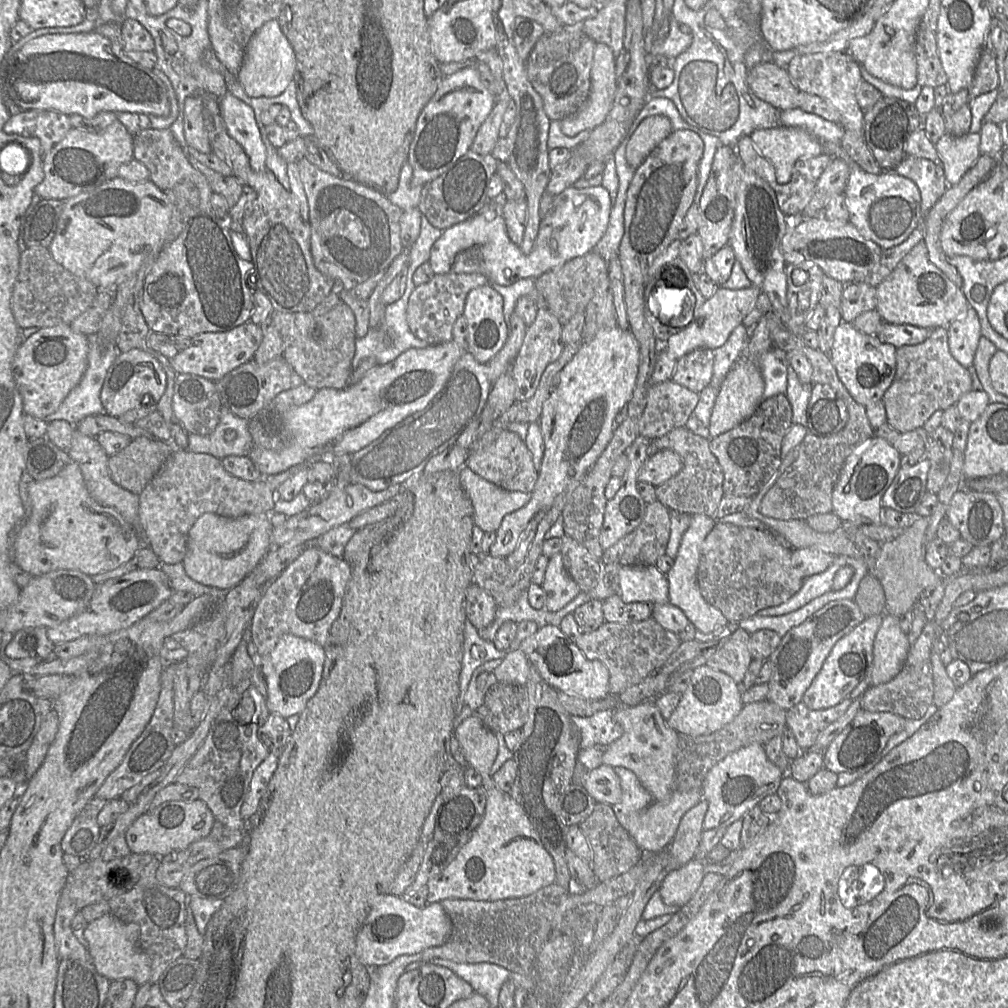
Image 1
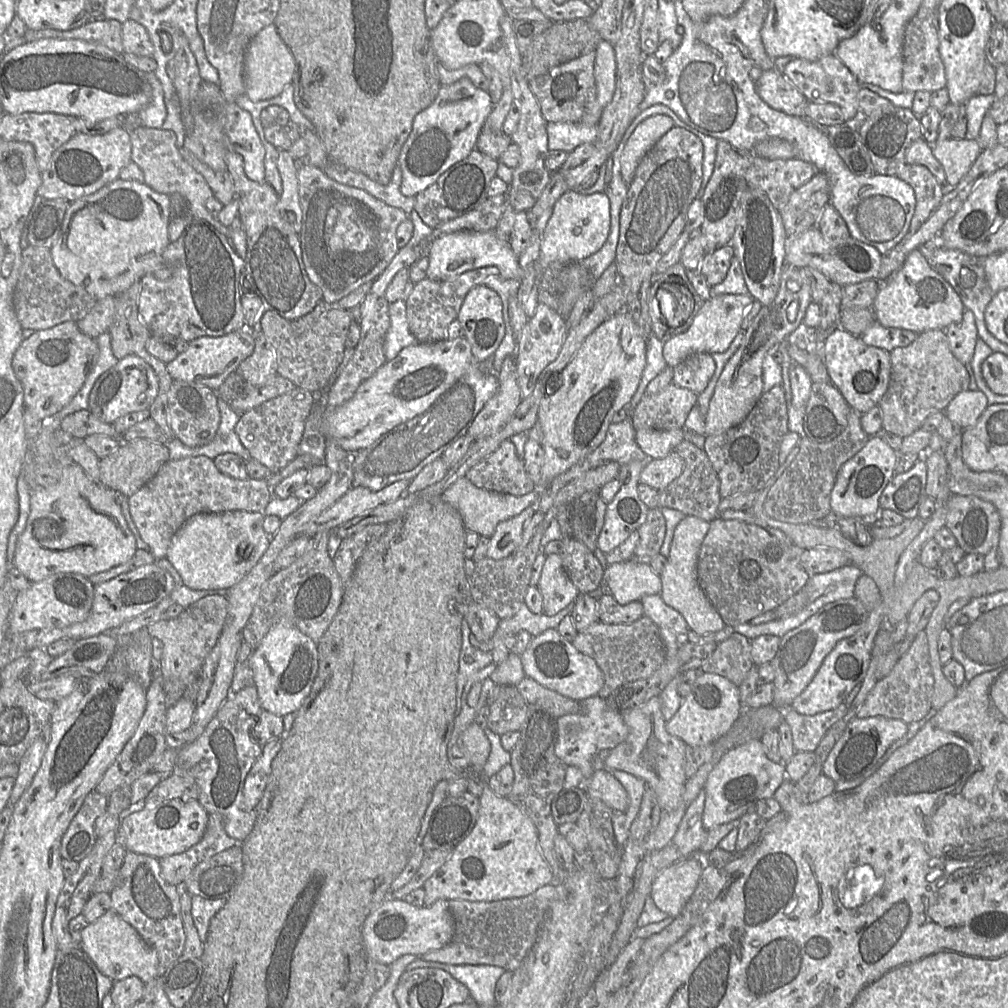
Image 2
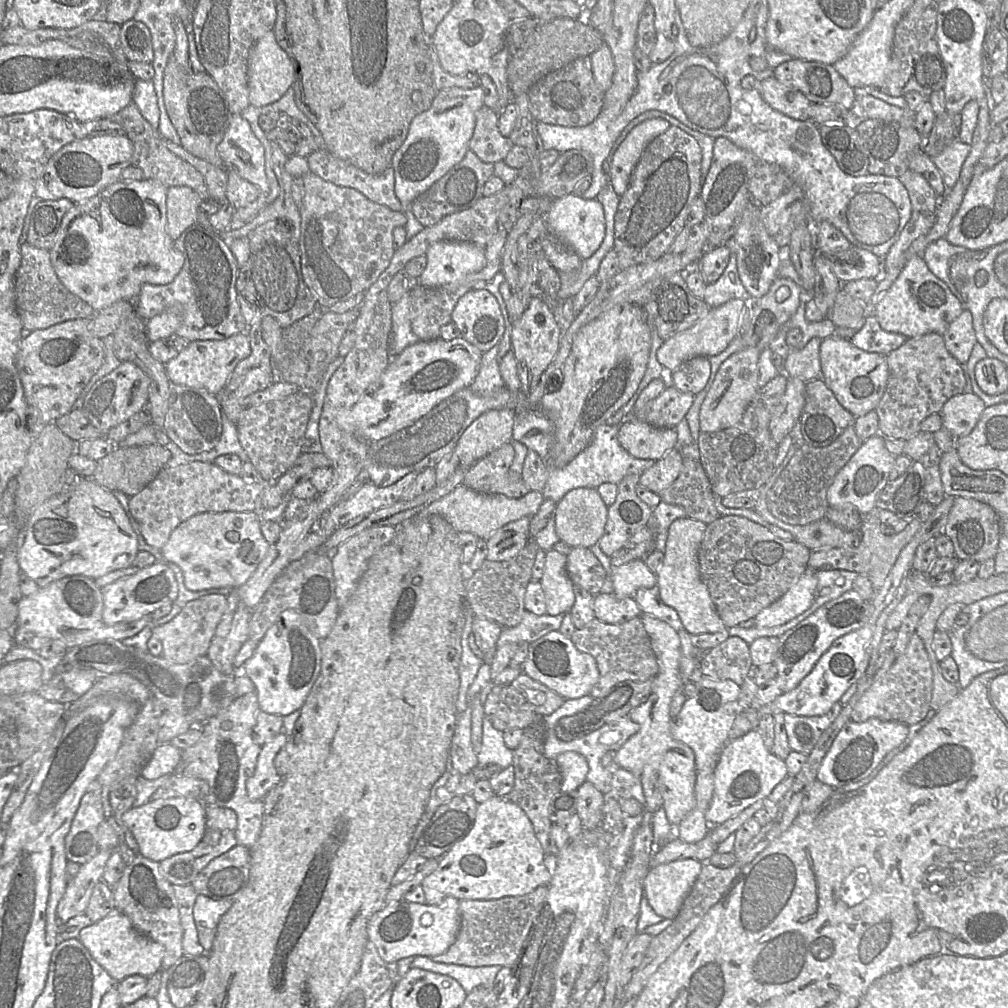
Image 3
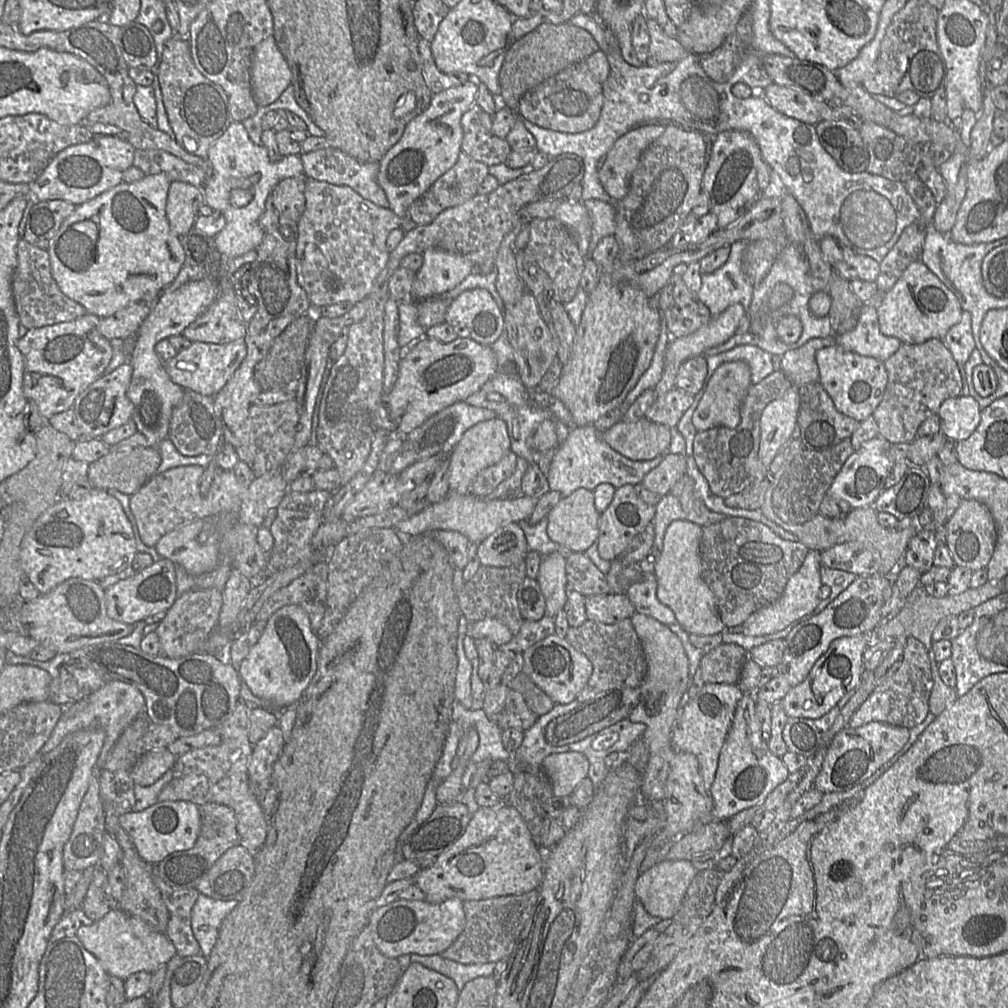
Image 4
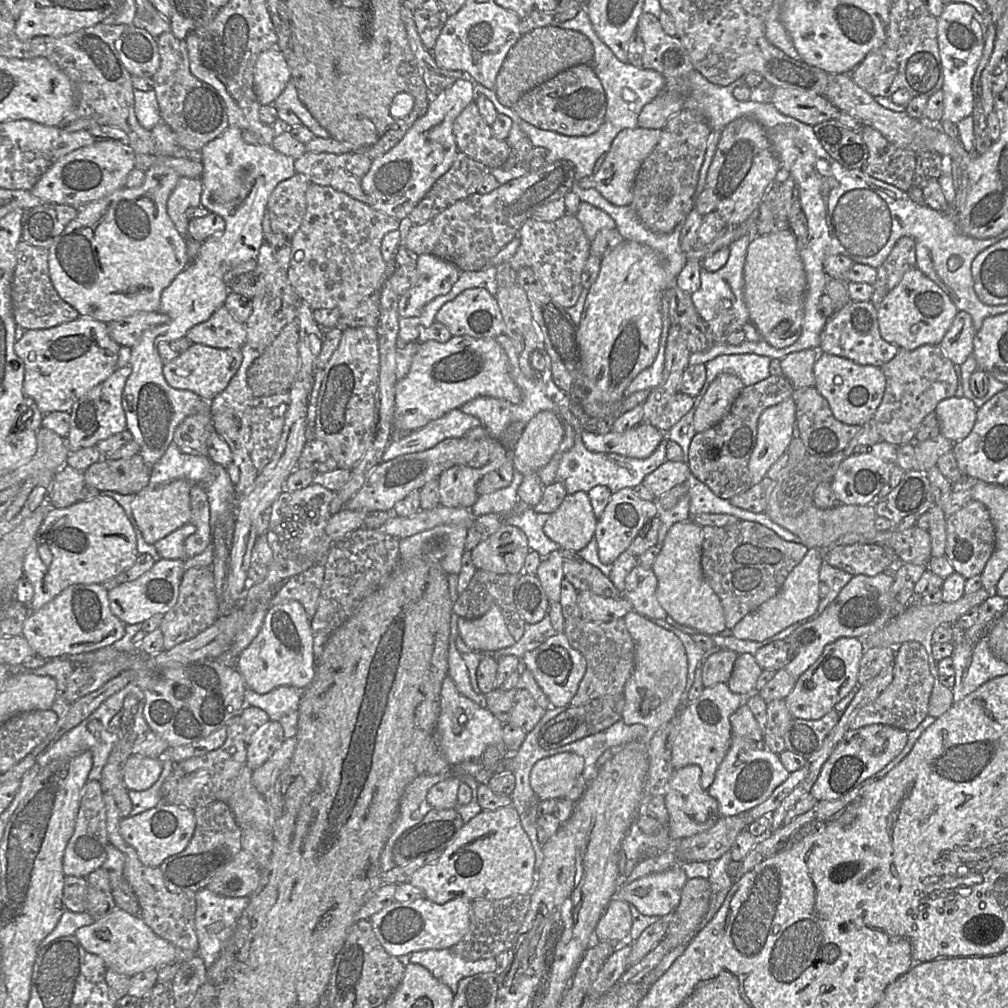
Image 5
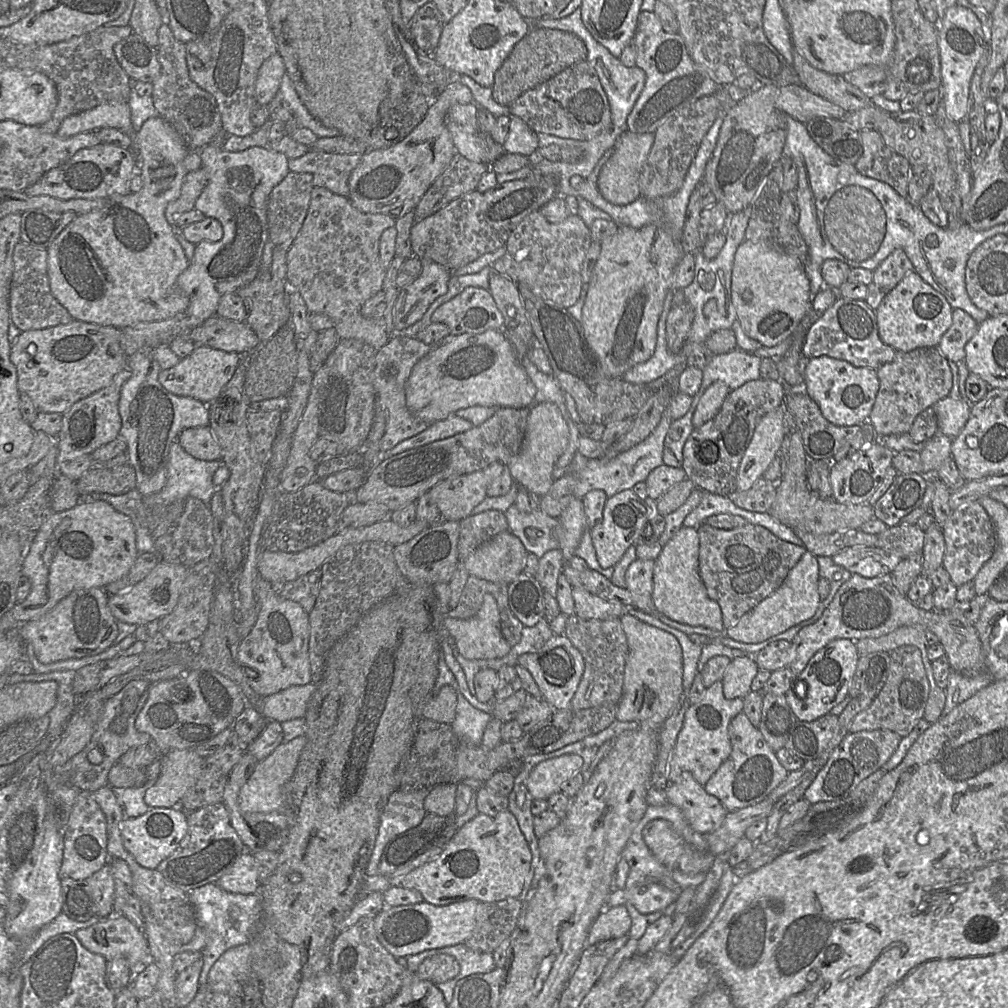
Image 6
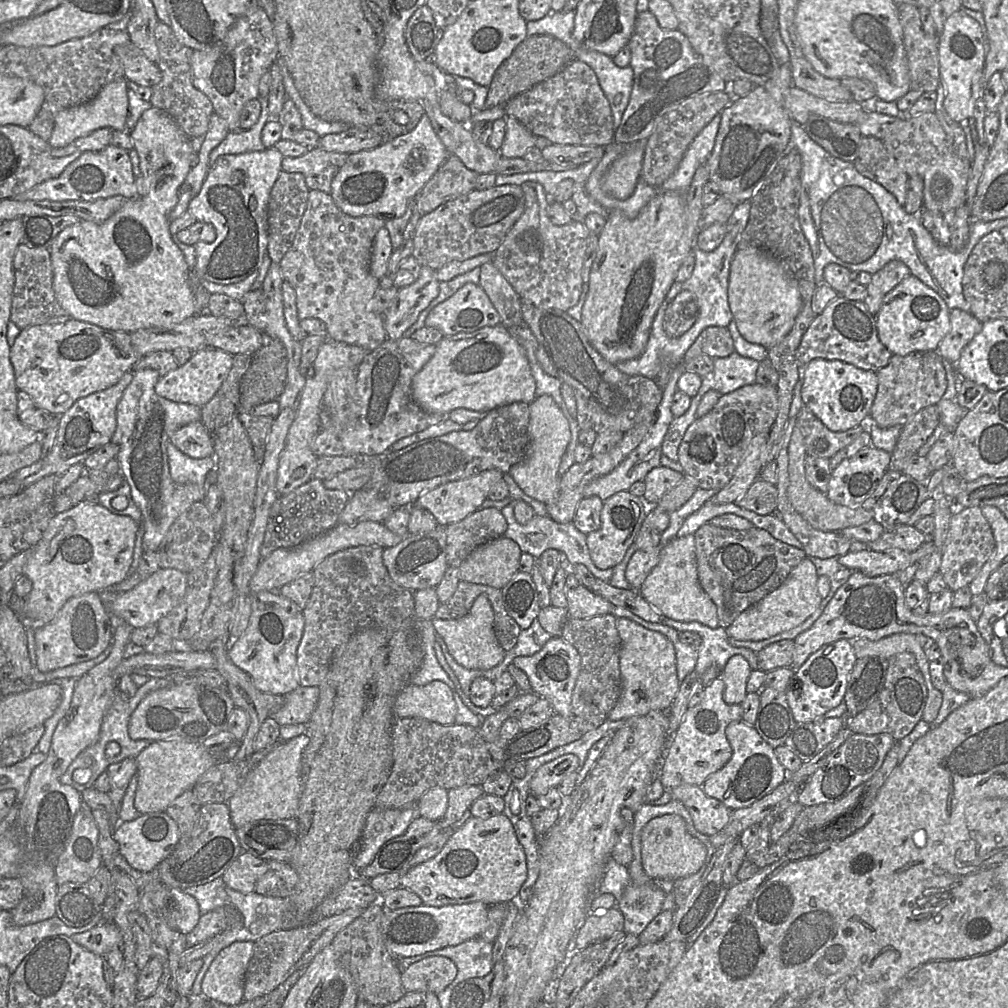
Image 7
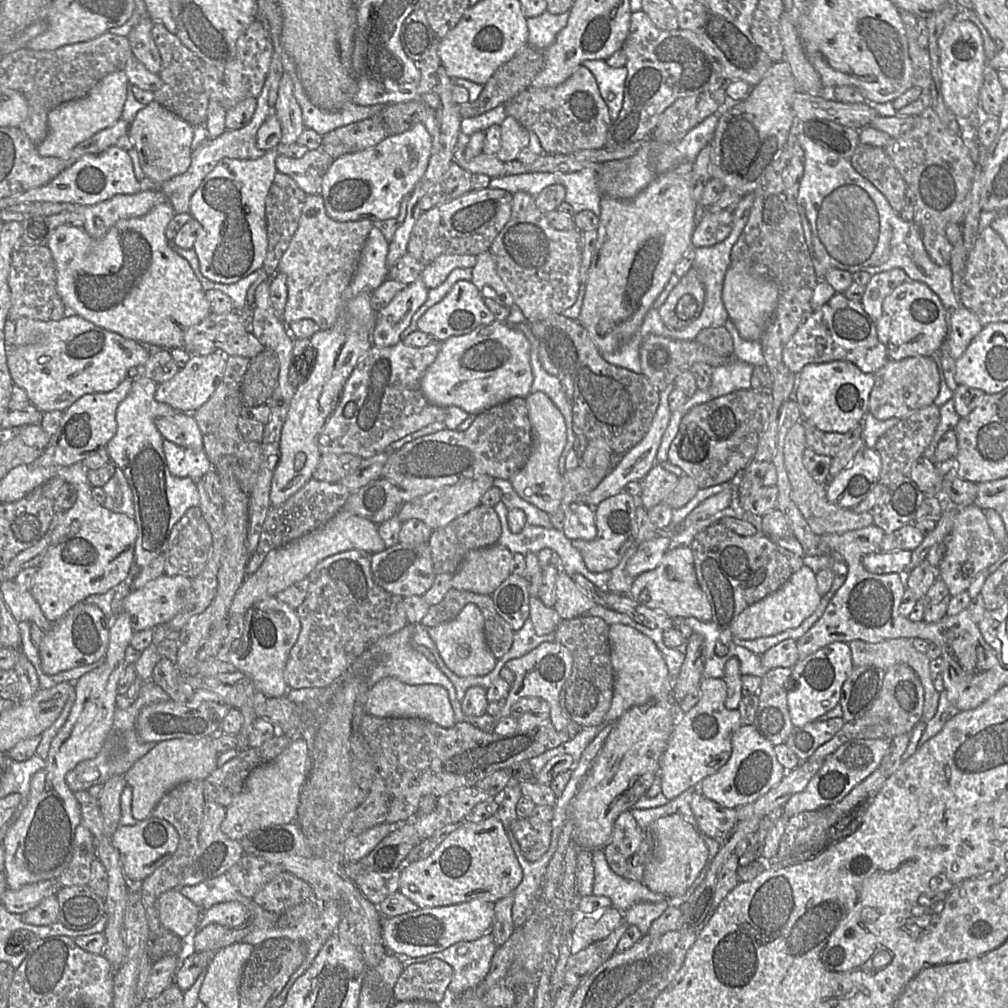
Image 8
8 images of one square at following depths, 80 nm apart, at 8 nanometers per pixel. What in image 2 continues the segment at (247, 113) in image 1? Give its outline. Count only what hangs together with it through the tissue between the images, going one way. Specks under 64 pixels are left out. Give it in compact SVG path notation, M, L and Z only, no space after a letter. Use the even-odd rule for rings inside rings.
M236 102L227 103L225 151L234 151L243 157L244 172L254 182L265 182L265 148L253 124L251 114Z

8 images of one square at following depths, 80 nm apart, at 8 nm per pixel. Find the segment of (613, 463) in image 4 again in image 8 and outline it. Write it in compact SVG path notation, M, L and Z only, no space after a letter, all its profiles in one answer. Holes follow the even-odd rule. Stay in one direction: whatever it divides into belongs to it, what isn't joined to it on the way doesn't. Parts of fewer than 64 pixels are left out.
M673 382L669 384L665 390L660 392L660 404L653 418L650 429L644 438L636 446L619 457L617 465L613 466L598 486L584 497L584 500L581 501L582 503L597 507L602 501L623 492L625 485L629 482L642 481L652 467L657 464L656 454L672 415L668 399L674 387L675 383Z

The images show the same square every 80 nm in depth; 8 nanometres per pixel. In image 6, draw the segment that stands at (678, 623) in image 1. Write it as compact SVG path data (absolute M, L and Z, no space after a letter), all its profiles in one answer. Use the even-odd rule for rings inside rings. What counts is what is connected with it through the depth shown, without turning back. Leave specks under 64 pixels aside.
M637 558L625 574L627 589L632 594L635 607L650 615L658 613L652 600L654 564L655 560Z

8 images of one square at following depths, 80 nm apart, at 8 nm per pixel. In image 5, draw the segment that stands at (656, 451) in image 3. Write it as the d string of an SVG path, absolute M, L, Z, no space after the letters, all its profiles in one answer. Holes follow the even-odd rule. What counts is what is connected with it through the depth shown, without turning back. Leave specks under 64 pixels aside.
M640 422L621 433L610 431L606 434L592 434L582 430L581 438L589 451L644 459L656 450L664 433L651 423Z

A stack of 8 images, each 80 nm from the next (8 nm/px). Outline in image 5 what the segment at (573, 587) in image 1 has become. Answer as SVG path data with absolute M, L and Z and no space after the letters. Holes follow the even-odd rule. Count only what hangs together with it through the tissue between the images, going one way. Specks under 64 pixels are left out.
M558 550L543 557L538 567L537 577L541 582L550 604L560 601L561 582L564 579L564 562L565 559Z

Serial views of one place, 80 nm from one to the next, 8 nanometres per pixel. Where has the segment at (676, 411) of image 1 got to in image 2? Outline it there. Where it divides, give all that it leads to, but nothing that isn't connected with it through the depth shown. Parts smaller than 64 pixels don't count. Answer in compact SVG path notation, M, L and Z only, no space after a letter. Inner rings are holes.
M671 383L656 394L644 394L629 417L635 430L683 429L697 398L695 392Z

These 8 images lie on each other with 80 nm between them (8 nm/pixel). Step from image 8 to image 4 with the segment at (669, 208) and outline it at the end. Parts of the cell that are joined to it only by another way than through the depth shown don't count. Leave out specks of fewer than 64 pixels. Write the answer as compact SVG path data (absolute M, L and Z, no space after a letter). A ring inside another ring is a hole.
M600 272L599 280L592 292L588 294L585 308L583 310L581 320L576 326L576 333L572 350L570 353L569 360L561 368L561 374L559 381L554 389L549 392L550 395L559 399L570 411L574 422L577 427L584 427L592 425L600 416L607 413L608 411L617 408L626 398L629 391L636 385L639 378L648 369L651 364L652 356L655 351L655 347L660 334L660 316L659 316L659 304L658 304L658 293L653 297L649 298L642 290L632 286L618 286L613 283L612 272Z

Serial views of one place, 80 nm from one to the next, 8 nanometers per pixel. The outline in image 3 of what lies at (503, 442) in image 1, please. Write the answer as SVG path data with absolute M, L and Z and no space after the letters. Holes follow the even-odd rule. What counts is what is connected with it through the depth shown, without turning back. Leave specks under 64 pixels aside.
M510 443L475 462L465 473L463 485L484 494L502 494L508 498L520 498L530 490L521 475L510 474L515 456Z

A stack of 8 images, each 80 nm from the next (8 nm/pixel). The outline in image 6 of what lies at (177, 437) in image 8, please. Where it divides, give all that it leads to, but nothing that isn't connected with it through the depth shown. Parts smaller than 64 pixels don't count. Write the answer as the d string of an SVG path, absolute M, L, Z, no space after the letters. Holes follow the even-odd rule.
M209 426L185 429L178 436L177 442L196 459L221 461L221 447Z

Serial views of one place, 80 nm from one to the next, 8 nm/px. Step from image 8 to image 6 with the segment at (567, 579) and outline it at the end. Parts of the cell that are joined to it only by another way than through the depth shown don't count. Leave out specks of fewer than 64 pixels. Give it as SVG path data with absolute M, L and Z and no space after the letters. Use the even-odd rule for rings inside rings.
M578 587L572 588L575 615L582 619L620 618L626 606L619 601L611 601Z

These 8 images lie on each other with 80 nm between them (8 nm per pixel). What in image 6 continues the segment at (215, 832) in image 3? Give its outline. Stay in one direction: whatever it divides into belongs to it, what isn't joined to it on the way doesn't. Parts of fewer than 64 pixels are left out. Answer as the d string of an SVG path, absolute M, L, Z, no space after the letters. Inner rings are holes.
M223 802L190 812L187 823L187 832L176 851L156 868L166 883L184 892L215 883L244 852L244 845L231 825L228 809Z

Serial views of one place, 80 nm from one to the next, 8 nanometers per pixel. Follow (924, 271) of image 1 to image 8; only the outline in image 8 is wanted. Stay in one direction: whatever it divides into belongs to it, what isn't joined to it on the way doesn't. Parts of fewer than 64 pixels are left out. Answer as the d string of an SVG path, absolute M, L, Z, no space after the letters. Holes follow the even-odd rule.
M907 279L885 297L882 312L876 321L879 341L886 347L889 360L899 361L913 356L934 356L938 353L948 334L950 311L943 305L938 295L923 282Z

